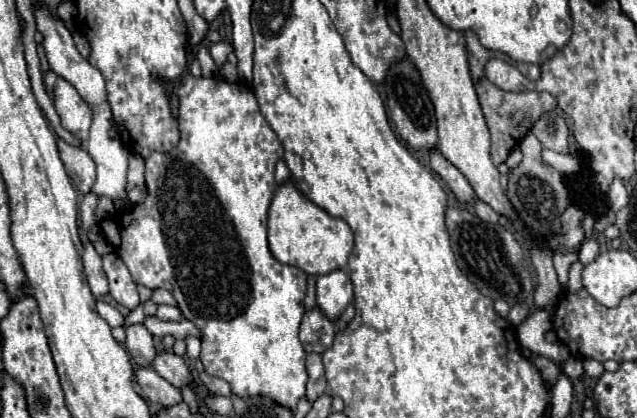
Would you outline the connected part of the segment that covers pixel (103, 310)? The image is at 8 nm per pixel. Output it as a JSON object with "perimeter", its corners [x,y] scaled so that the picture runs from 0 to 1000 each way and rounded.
{"perimeter":[[[152,720],[152,749],[171,773],[171,782],[193,778],[193,754],[181,734],[174,734],[171,725],[165,725],[165,720]]]}

